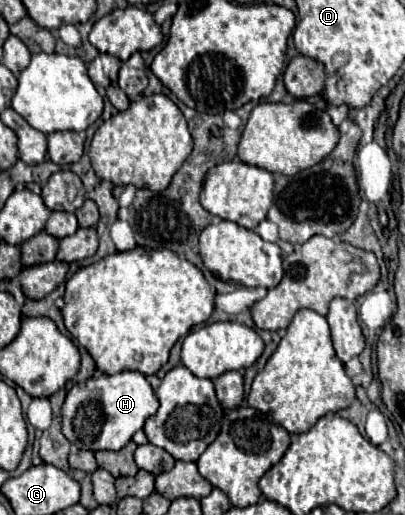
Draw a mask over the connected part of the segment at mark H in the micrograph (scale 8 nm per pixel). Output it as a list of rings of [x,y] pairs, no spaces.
[[[120,372],[114,376],[94,376],[86,382],[80,382],[70,388],[62,406],[62,434],[74,444],[78,450],[122,450],[134,436],[134,432],[142,430],[146,418],[154,416],[158,410],[158,398],[154,396],[148,380],[140,372]]]

